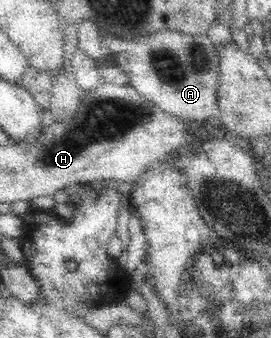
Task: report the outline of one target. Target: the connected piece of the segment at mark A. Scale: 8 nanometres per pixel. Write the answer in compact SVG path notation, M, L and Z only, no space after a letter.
M98 30L100 41L110 46L112 51L118 54L118 65L127 73L129 84L136 88L144 98L152 101L165 113L175 115L191 122L204 124L206 119L220 116L218 93L220 93L220 54L216 45L210 41L206 34L180 35L173 31L162 31L158 35L150 37L138 37L134 42L126 42L126 39L117 39L113 35L101 35Z

